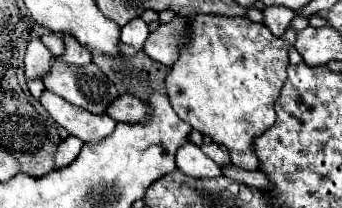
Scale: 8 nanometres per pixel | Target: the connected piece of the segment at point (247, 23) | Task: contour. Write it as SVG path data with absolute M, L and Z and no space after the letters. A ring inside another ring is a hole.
M194 16L188 24L188 42L182 46L178 60L166 74L166 92L174 112L202 134L214 134L214 142L228 146L234 166L244 170L256 170L258 158L250 150L254 136L262 134L276 120L274 102L280 98L280 90L286 82L288 50L294 46L296 32L288 28L284 36L274 36L264 24L248 18L226 18L226 16Z

